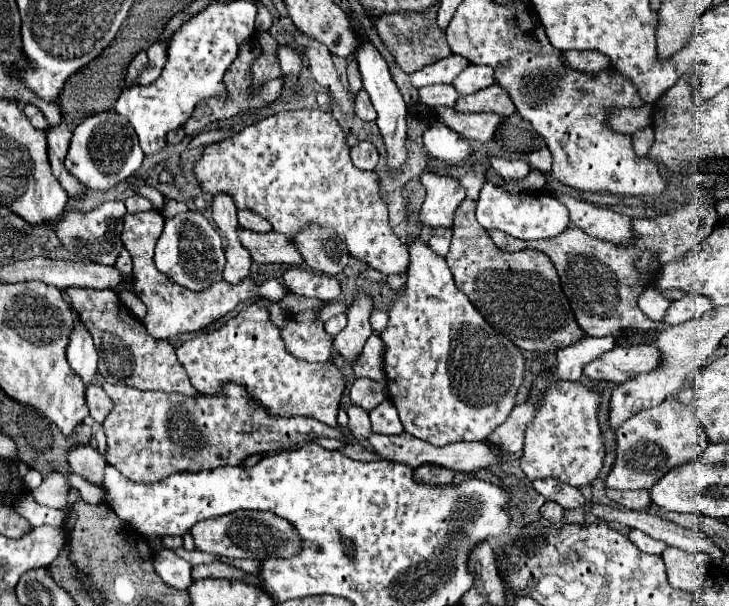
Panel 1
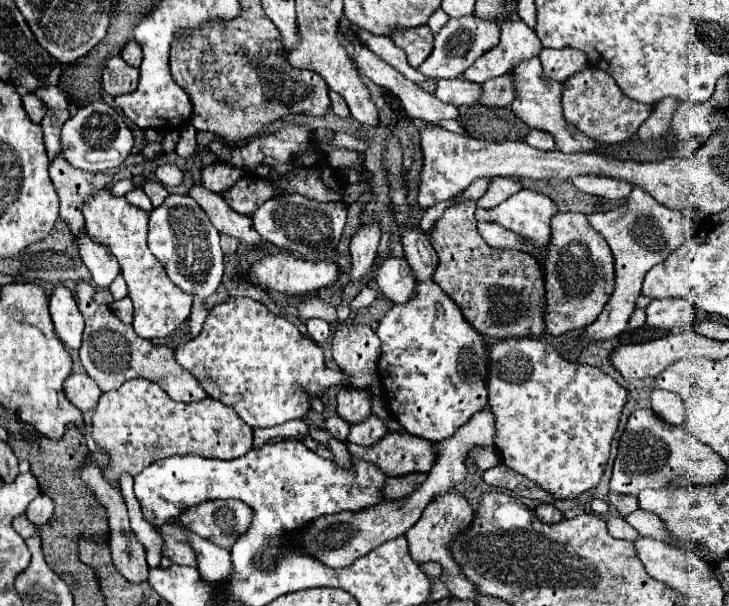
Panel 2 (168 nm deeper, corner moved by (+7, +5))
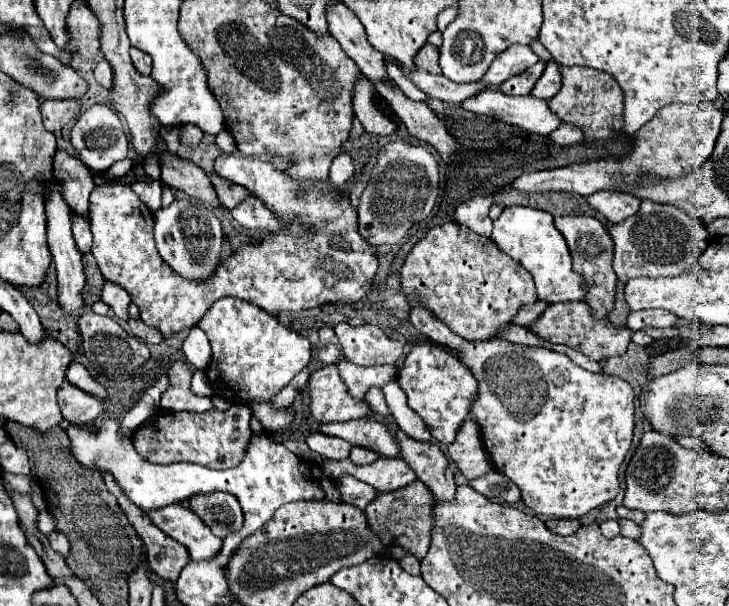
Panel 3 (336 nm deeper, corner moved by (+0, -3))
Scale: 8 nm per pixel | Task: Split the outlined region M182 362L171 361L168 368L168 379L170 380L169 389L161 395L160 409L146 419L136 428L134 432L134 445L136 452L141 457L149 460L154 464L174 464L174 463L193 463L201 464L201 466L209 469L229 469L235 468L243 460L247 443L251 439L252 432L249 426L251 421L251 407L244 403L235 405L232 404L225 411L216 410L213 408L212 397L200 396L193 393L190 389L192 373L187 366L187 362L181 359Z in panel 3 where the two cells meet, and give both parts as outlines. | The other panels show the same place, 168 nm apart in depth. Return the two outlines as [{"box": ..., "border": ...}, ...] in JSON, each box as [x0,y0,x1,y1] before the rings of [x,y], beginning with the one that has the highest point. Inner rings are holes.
[{"box":[160,361,213,413],"border":[[[171,361],[168,368],[169,389],[161,395],[160,409],[167,412],[191,411],[197,413],[207,412],[213,408],[212,397],[200,396],[190,389],[192,373],[187,362]]]},{"box":[134,403,252,469],"border":[[[244,403],[235,405],[232,404],[225,411],[210,408],[207,412],[197,413],[191,411],[167,412],[163,409],[157,409],[154,414],[146,419],[136,428],[134,432],[134,445],[136,452],[141,457],[149,460],[154,464],[174,464],[174,463],[193,463],[201,464],[201,466],[209,469],[229,469],[235,468],[243,460],[247,443],[251,439],[252,432],[249,426],[251,421],[251,407]]]}]

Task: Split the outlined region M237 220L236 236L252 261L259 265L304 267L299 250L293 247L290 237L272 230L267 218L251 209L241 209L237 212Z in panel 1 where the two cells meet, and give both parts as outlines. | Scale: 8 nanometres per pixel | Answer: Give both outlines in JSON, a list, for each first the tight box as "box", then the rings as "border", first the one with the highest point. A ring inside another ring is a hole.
[{"box":[237,209,272,233],"border":[[[241,209],[237,212],[237,220],[240,227],[250,229],[254,233],[267,233],[272,231],[271,223],[267,218],[261,217],[259,213],[251,211],[251,209]]]},{"box":[236,227,304,267],"border":[[[236,227],[236,236],[247,249],[252,261],[259,265],[279,264],[280,266],[304,267],[299,250],[293,247],[289,236],[272,230],[267,233],[254,233],[244,227]]]}]

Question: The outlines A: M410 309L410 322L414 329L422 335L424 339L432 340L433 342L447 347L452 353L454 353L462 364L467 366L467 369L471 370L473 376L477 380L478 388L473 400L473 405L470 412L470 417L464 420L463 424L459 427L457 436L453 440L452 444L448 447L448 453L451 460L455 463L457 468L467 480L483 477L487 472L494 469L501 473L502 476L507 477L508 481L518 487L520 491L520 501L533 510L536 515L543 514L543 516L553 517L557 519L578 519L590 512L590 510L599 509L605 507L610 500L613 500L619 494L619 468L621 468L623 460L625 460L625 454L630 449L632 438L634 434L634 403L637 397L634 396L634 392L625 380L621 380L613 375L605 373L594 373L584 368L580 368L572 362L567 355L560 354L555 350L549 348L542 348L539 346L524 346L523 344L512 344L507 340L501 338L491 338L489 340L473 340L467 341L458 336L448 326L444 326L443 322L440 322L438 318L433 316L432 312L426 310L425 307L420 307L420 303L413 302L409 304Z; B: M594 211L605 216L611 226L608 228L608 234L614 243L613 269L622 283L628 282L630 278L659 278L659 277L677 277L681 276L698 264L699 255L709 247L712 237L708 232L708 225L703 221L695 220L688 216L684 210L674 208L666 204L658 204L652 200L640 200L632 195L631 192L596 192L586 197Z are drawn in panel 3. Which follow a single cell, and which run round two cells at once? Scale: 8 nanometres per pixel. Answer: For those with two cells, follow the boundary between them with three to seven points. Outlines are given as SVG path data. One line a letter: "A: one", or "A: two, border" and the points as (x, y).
A: two, border (470, 416), (479, 426), (481, 443), (493, 468)
B: two, border (642, 200), (633, 215), (611, 225)

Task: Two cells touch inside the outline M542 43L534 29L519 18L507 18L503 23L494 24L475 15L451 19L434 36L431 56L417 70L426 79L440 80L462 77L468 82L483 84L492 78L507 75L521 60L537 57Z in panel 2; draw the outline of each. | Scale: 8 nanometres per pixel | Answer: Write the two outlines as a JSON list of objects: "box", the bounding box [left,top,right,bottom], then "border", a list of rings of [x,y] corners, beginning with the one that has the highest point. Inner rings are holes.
[{"box":[417,15,501,81],"border":[[[475,15],[451,19],[435,34],[431,56],[420,64],[417,70],[426,79],[436,81],[461,77],[461,74],[476,63],[480,56],[498,44],[500,36],[501,23],[486,22]]]},{"box":[461,18,542,84],"border":[[[507,18],[501,23],[498,44],[480,56],[461,77],[468,82],[483,84],[492,78],[507,75],[521,60],[537,57],[540,50],[542,43],[534,29],[519,18]]]}]

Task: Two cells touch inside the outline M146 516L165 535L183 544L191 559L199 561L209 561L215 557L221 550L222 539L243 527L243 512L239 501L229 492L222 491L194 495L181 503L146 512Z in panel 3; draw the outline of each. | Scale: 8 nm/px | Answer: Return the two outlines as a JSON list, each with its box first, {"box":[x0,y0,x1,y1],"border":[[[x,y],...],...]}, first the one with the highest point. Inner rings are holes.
[{"box":[188,492,243,539],"border":[[[211,492],[198,494],[188,499],[191,508],[213,534],[220,539],[230,535],[230,532],[239,531],[243,527],[243,512],[239,501],[229,492]]]},{"box":[146,501,222,561],"border":[[[188,501],[146,512],[156,528],[187,548],[191,559],[209,561],[221,550],[222,539],[188,507]]]}]

